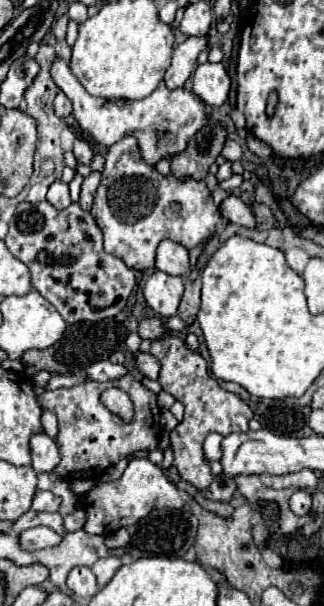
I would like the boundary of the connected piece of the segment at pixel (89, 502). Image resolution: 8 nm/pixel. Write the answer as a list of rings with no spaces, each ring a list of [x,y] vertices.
[[[134,458],[130,460],[128,468],[124,470],[122,478],[114,482],[100,482],[82,498],[82,508],[86,510],[86,524],[84,530],[88,534],[108,536],[124,526],[130,526],[150,514],[156,508],[182,508],[182,496],[178,488],[164,476],[160,466],[154,466],[148,458]]]

